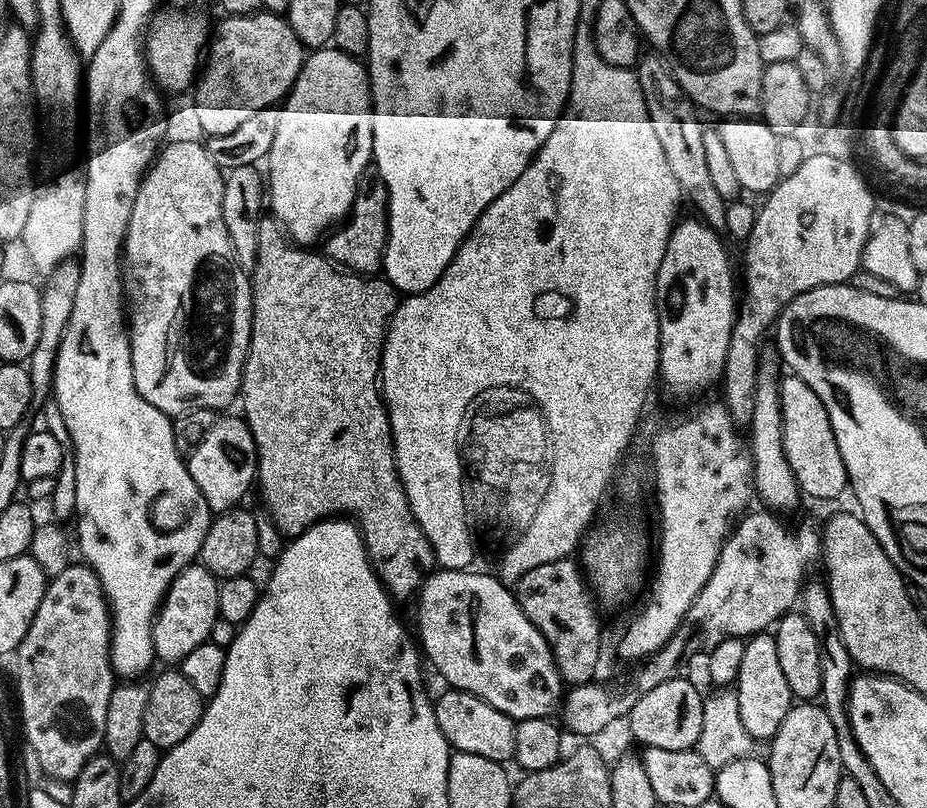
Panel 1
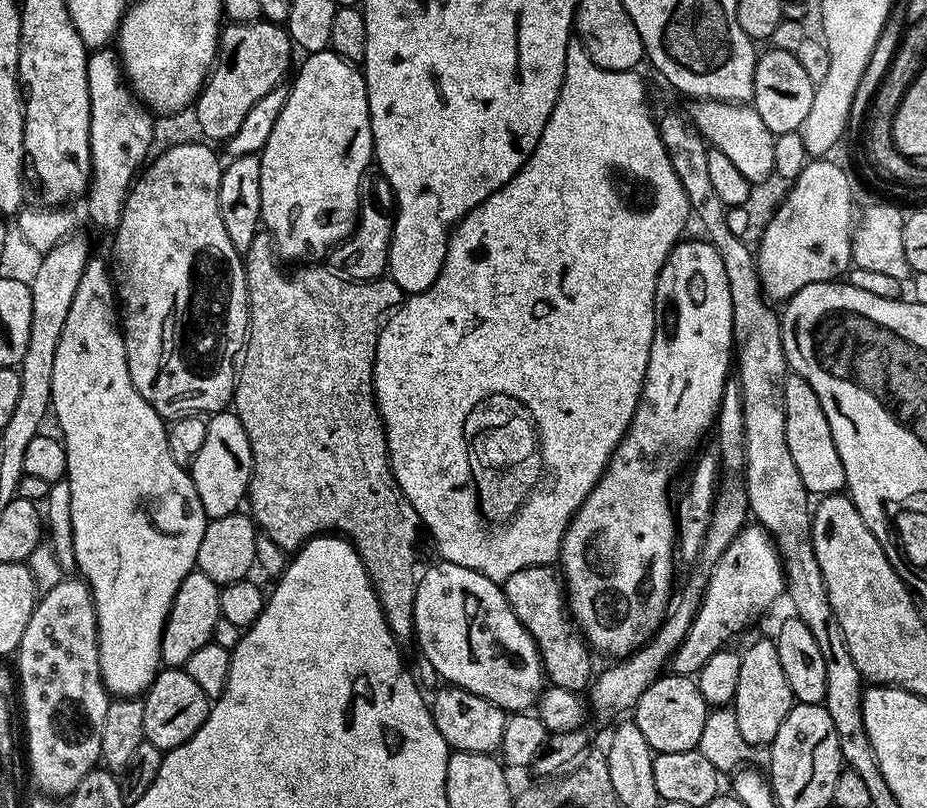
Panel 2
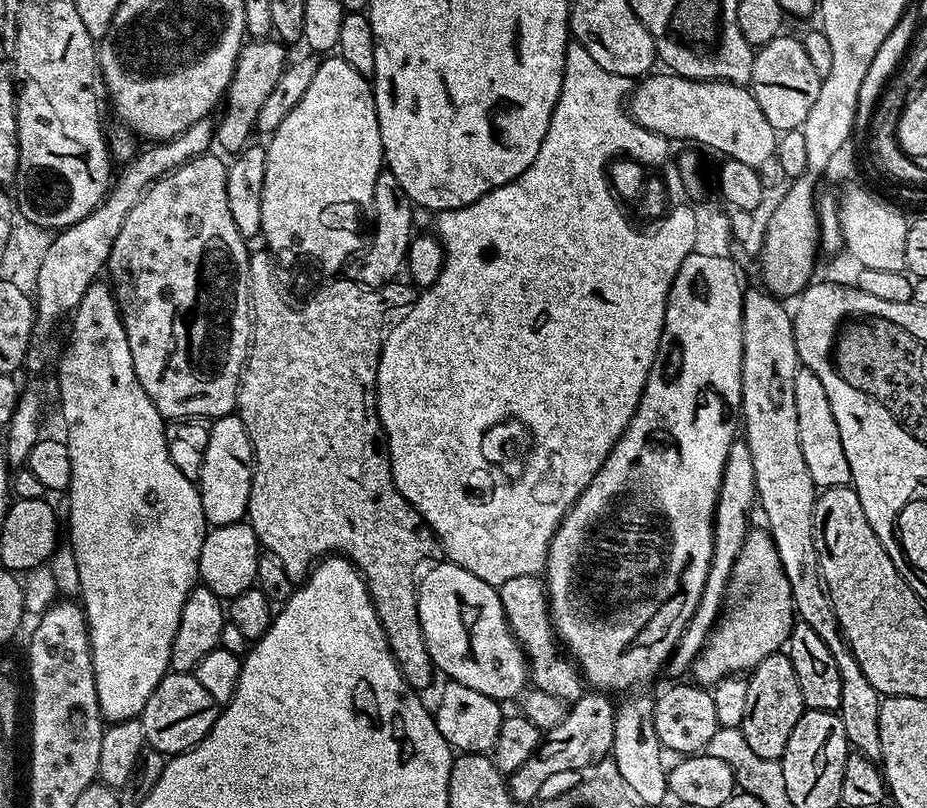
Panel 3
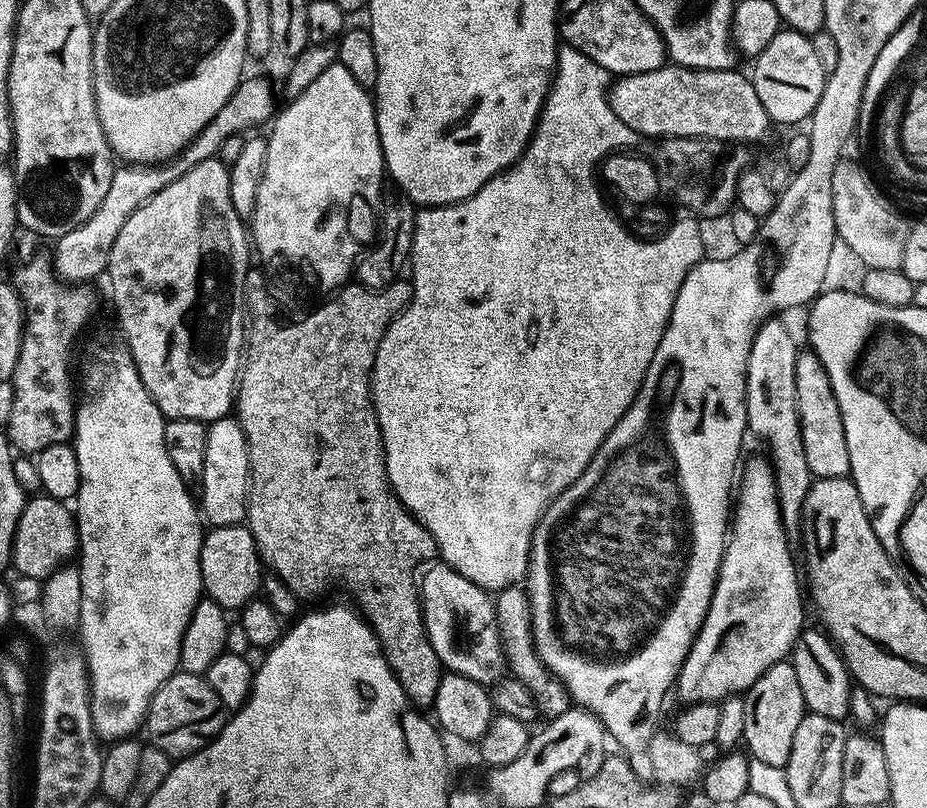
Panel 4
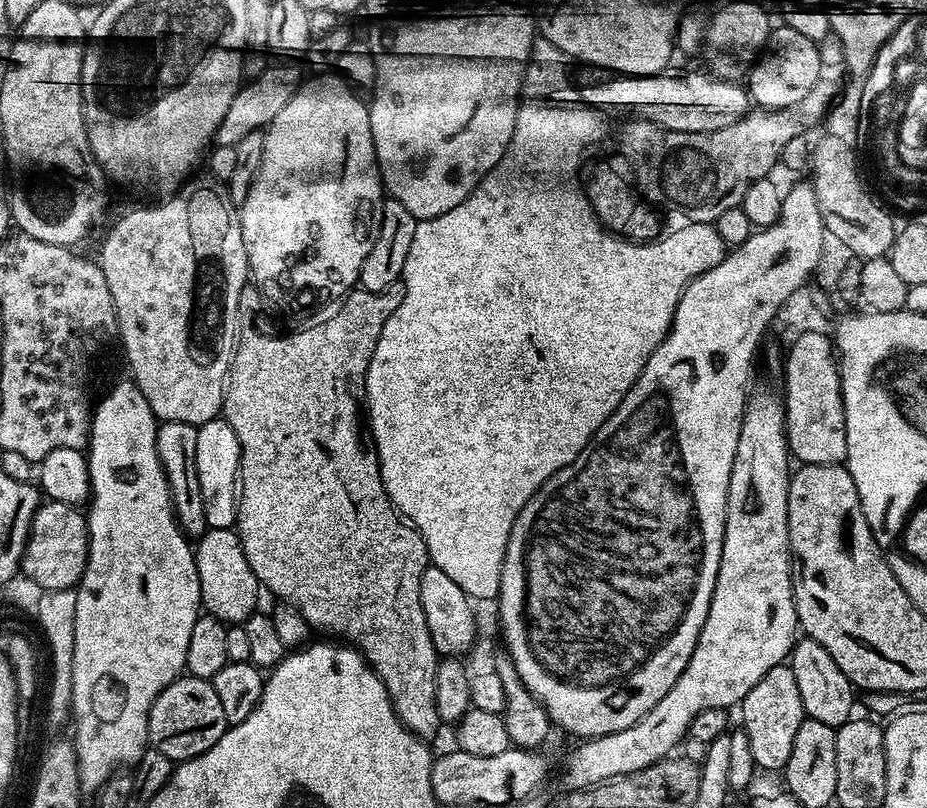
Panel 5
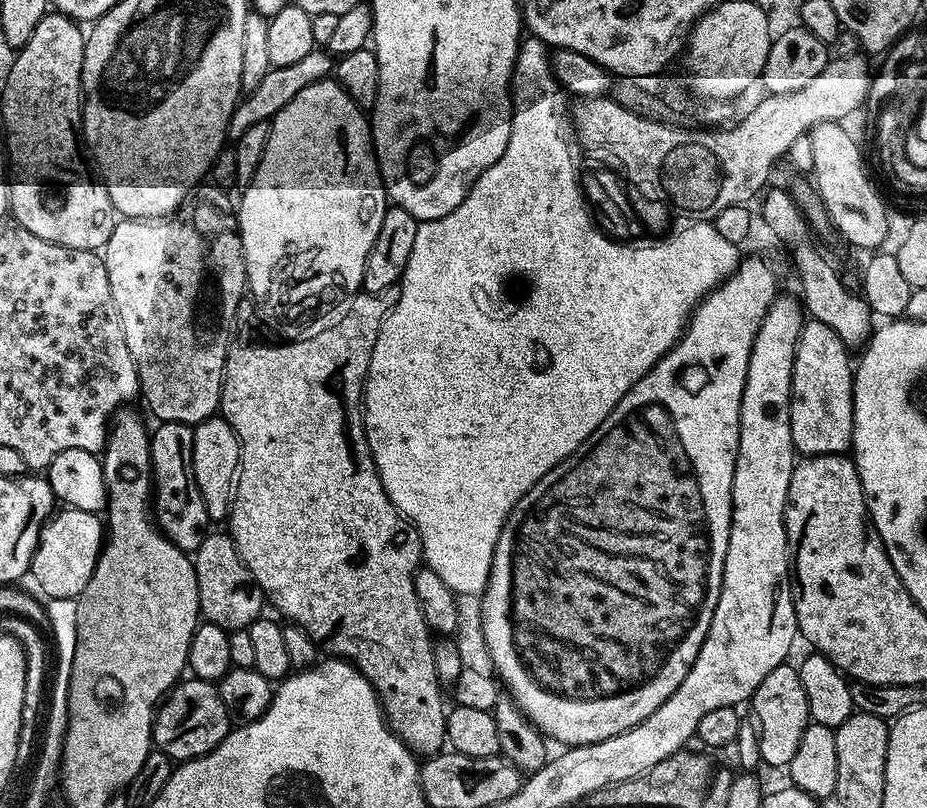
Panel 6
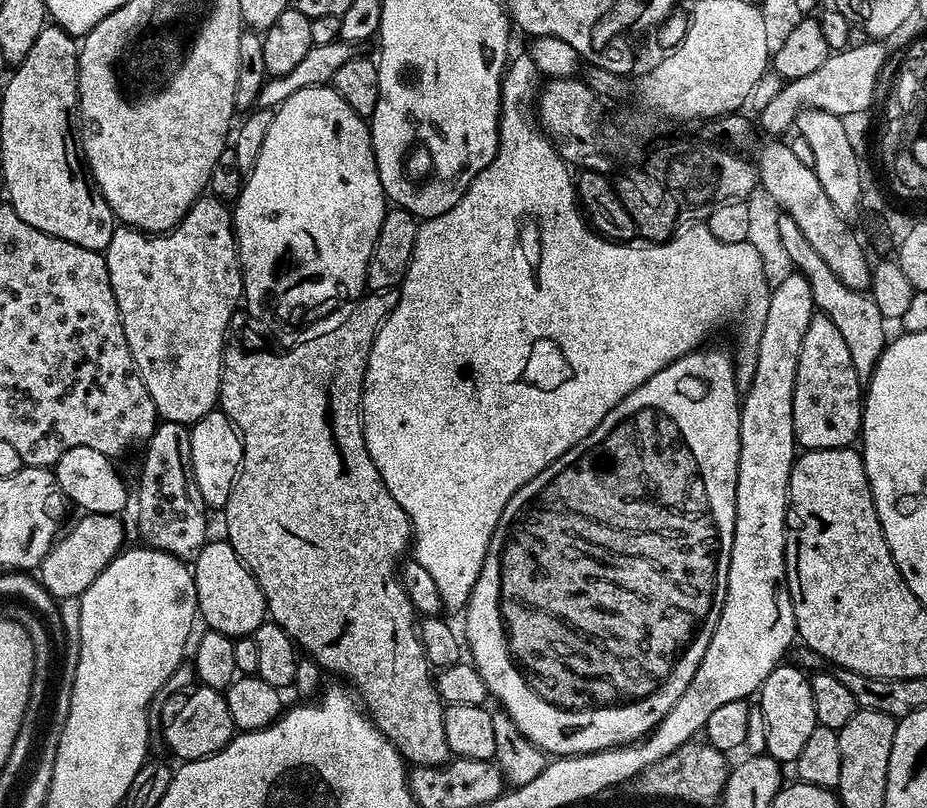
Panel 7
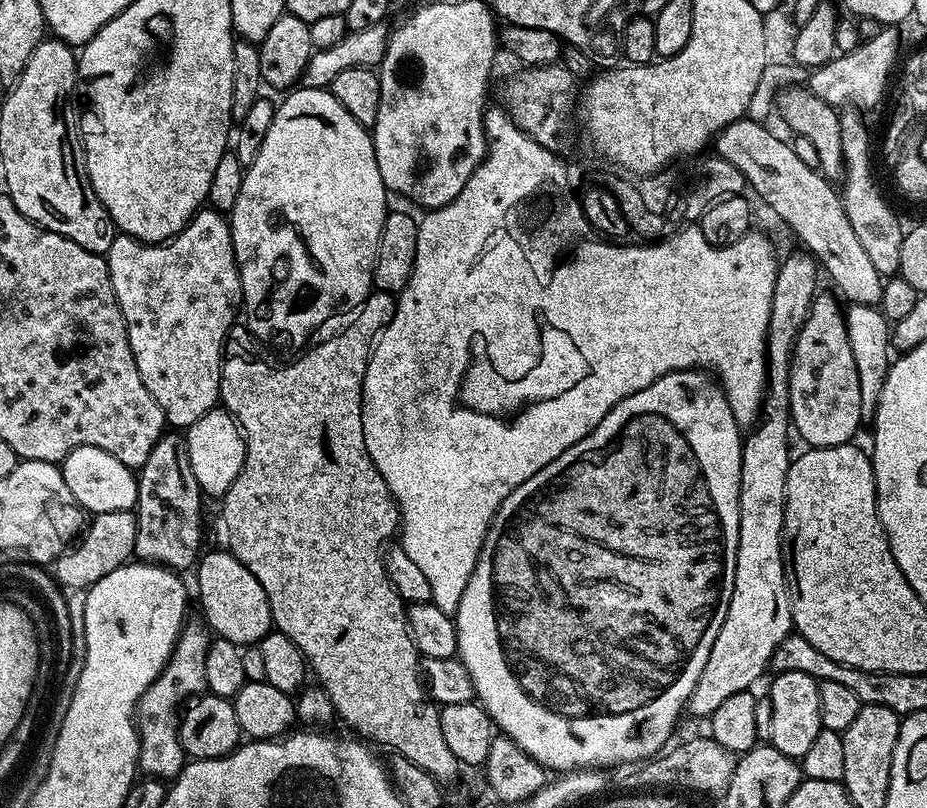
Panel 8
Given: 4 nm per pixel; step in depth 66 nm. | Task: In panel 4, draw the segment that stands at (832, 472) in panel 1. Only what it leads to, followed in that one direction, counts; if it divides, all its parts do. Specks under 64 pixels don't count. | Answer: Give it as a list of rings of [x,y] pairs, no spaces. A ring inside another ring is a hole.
[[[800,362],[796,365],[796,413],[799,416],[800,442],[806,466],[816,478],[848,476],[848,451],[840,411],[819,363],[811,363]],[[808,376],[812,376],[812,380]]]

